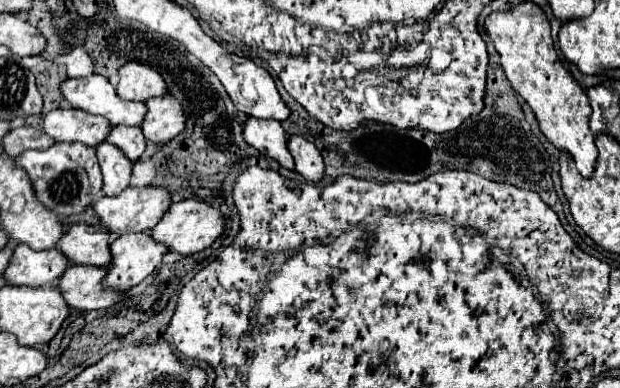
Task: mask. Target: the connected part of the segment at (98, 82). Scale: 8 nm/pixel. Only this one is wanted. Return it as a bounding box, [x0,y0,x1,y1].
[60,74,146,126]

